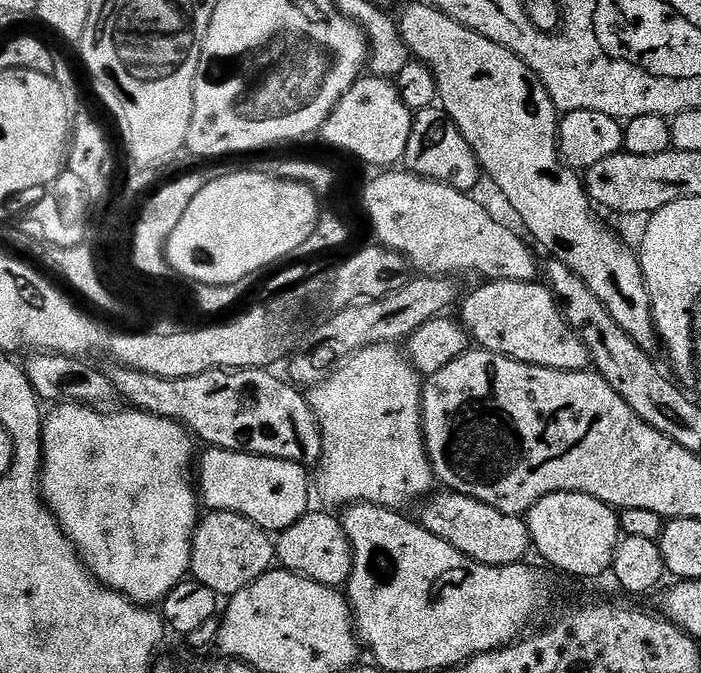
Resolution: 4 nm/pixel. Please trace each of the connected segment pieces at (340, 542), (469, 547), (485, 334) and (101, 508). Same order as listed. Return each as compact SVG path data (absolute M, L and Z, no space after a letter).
M309 511L294 526L275 537L274 547L281 564L287 571L296 572L299 576L310 578L319 584L339 589L347 585L352 576L354 558L352 557L352 543L346 534L343 523L336 520L328 512Z
M438 492L429 495L426 502L419 505L418 522L430 530L430 534L442 538L442 542L450 542L454 550L466 554L474 562L495 568L519 564L527 557L524 556L527 552L533 551L532 535L524 516L507 516L502 514L502 510L494 510L494 506L486 506L486 502L464 496L460 492Z
M493 280L479 285L459 305L458 319L486 352L500 352L511 360L563 372L582 372L589 367L588 348L564 321L564 313L551 288L540 282Z
M62 404L53 407L44 417L44 429L42 430L42 454L44 455L44 465L40 468L40 494L44 498L44 503L48 505L48 509L55 514L56 520L64 528L64 532L68 536L68 541L76 548L76 553L83 560L84 565L91 570L92 575L97 580L101 580L105 588L113 588L116 592L121 592L126 598L130 598L135 604L145 606L159 605L170 594L170 590L174 590L174 586L178 586L192 571L192 535L196 533L196 526L202 516L202 504L198 499L197 489L194 487L194 456L192 460L192 444L194 445L194 437L191 432L182 424L176 424L173 420L167 420L161 416L155 416L149 412L141 412L139 410L127 410L128 412L108 412L112 410L101 410L96 406L87 404Z

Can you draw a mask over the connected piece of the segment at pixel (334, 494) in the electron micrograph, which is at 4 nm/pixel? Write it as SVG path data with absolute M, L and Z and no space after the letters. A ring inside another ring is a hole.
M375 344L349 356L333 371L329 380L311 389L307 393L308 404L314 410L324 439L324 454L318 465L320 473L314 476L319 499L321 496L326 503L339 506L362 503L393 510L408 510L404 508L423 501L434 485L432 463L424 441L423 397L420 373L394 344Z

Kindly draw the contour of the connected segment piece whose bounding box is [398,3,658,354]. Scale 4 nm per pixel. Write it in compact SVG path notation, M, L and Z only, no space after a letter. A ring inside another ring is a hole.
M428 4L410 5L398 16L399 30L409 53L431 70L436 79L439 107L452 119L454 126L458 126L462 138L470 142L470 150L474 150L483 175L496 183L505 202L524 223L523 231L537 245L540 243L551 259L562 262L562 266L570 266L570 270L574 270L574 274L594 290L594 298L606 306L610 318L614 318L614 322L618 322L618 326L622 326L622 330L626 330L642 350L655 353L655 348L658 348L656 323L639 255L633 249L631 252L618 237L612 236L611 230L592 213L594 205L588 199L585 181L576 177L579 176L577 169L564 163L558 139L558 113L546 86L542 86L534 70L530 70L530 66L510 50L498 46L498 42L490 42L490 38L482 38L482 34L454 22L454 18Z

